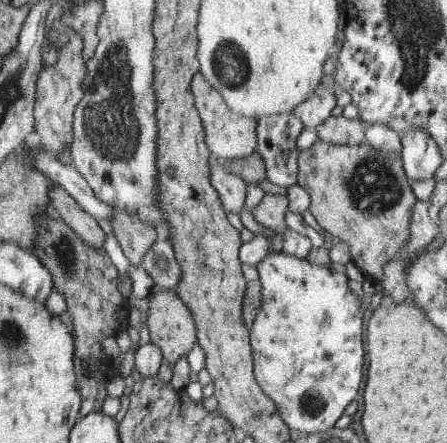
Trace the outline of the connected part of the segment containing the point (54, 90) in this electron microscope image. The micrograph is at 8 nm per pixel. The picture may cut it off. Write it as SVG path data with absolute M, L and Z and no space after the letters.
M69 30L68 42L58 51L58 60L54 65L44 66L40 71L36 85L34 103L35 131L40 136L41 147L45 151L58 153L70 146L73 138L73 120L75 108L82 100L82 80L86 78L86 64L82 54L84 40L80 34Z

